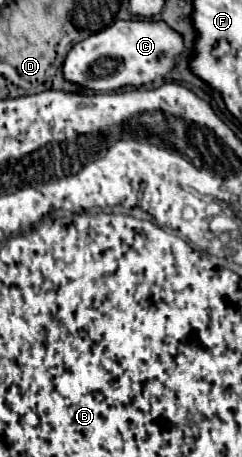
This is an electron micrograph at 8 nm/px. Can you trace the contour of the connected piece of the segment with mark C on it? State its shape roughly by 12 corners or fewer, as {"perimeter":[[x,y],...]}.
{"perimeter":[[129,19],[79,41],[63,75],[83,89],[153,83],[183,35]]}

